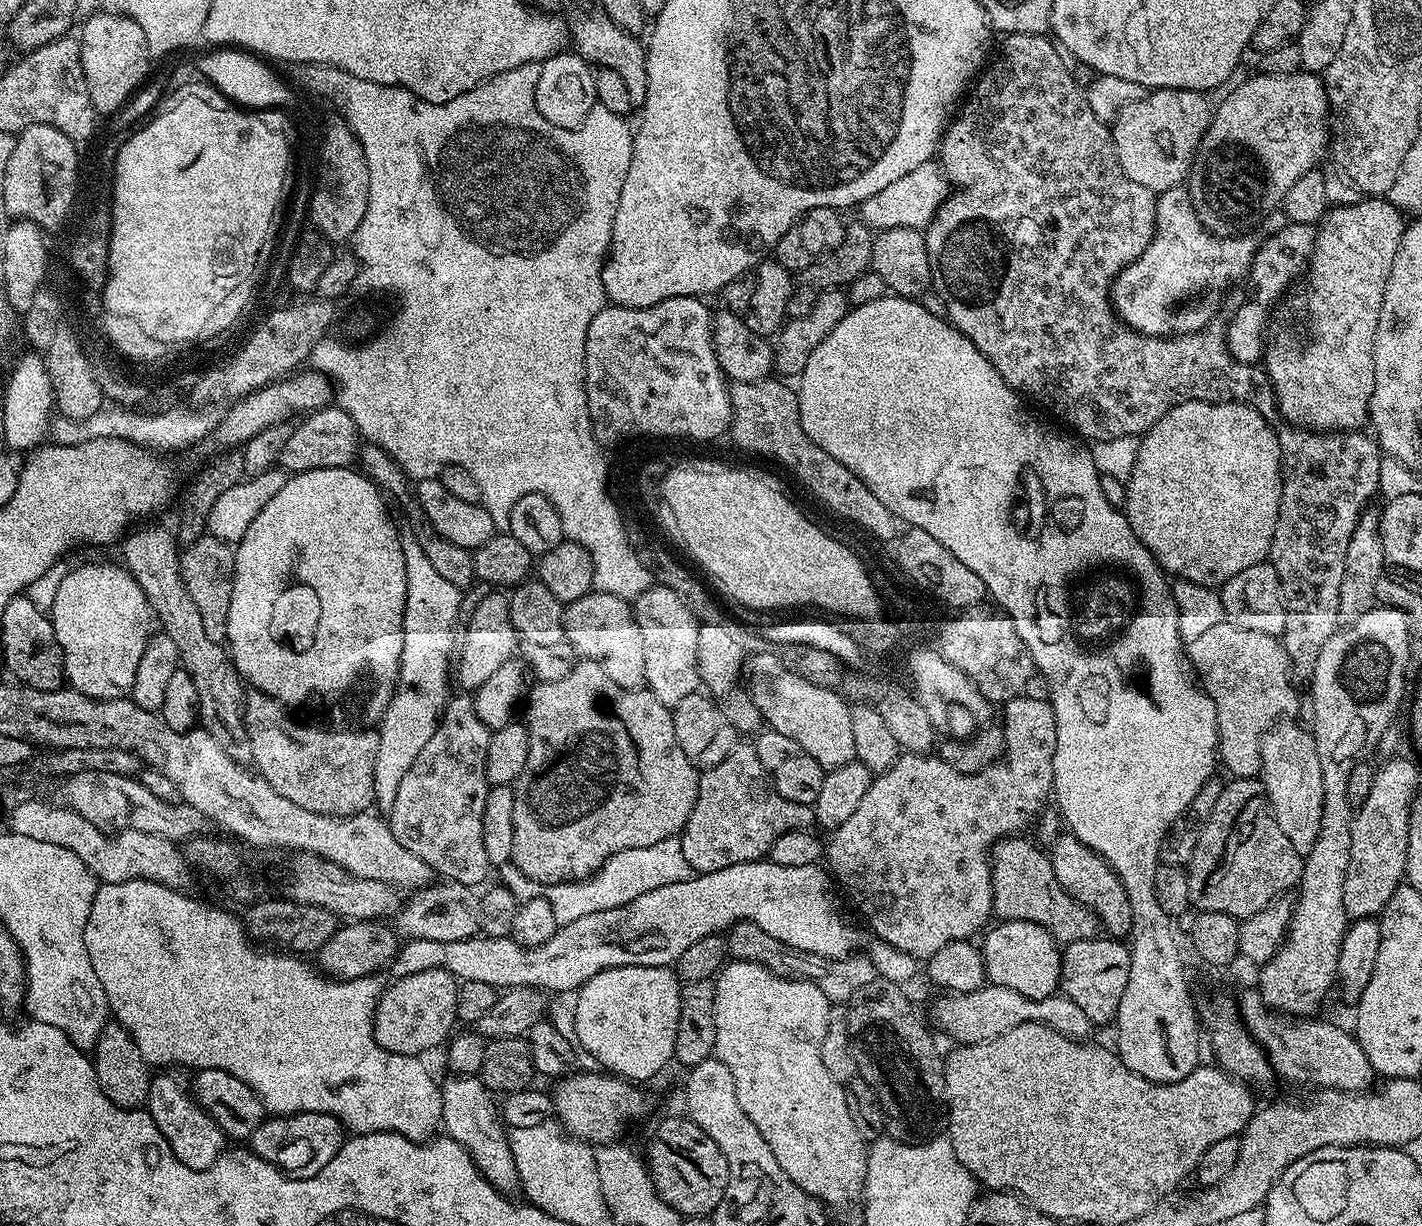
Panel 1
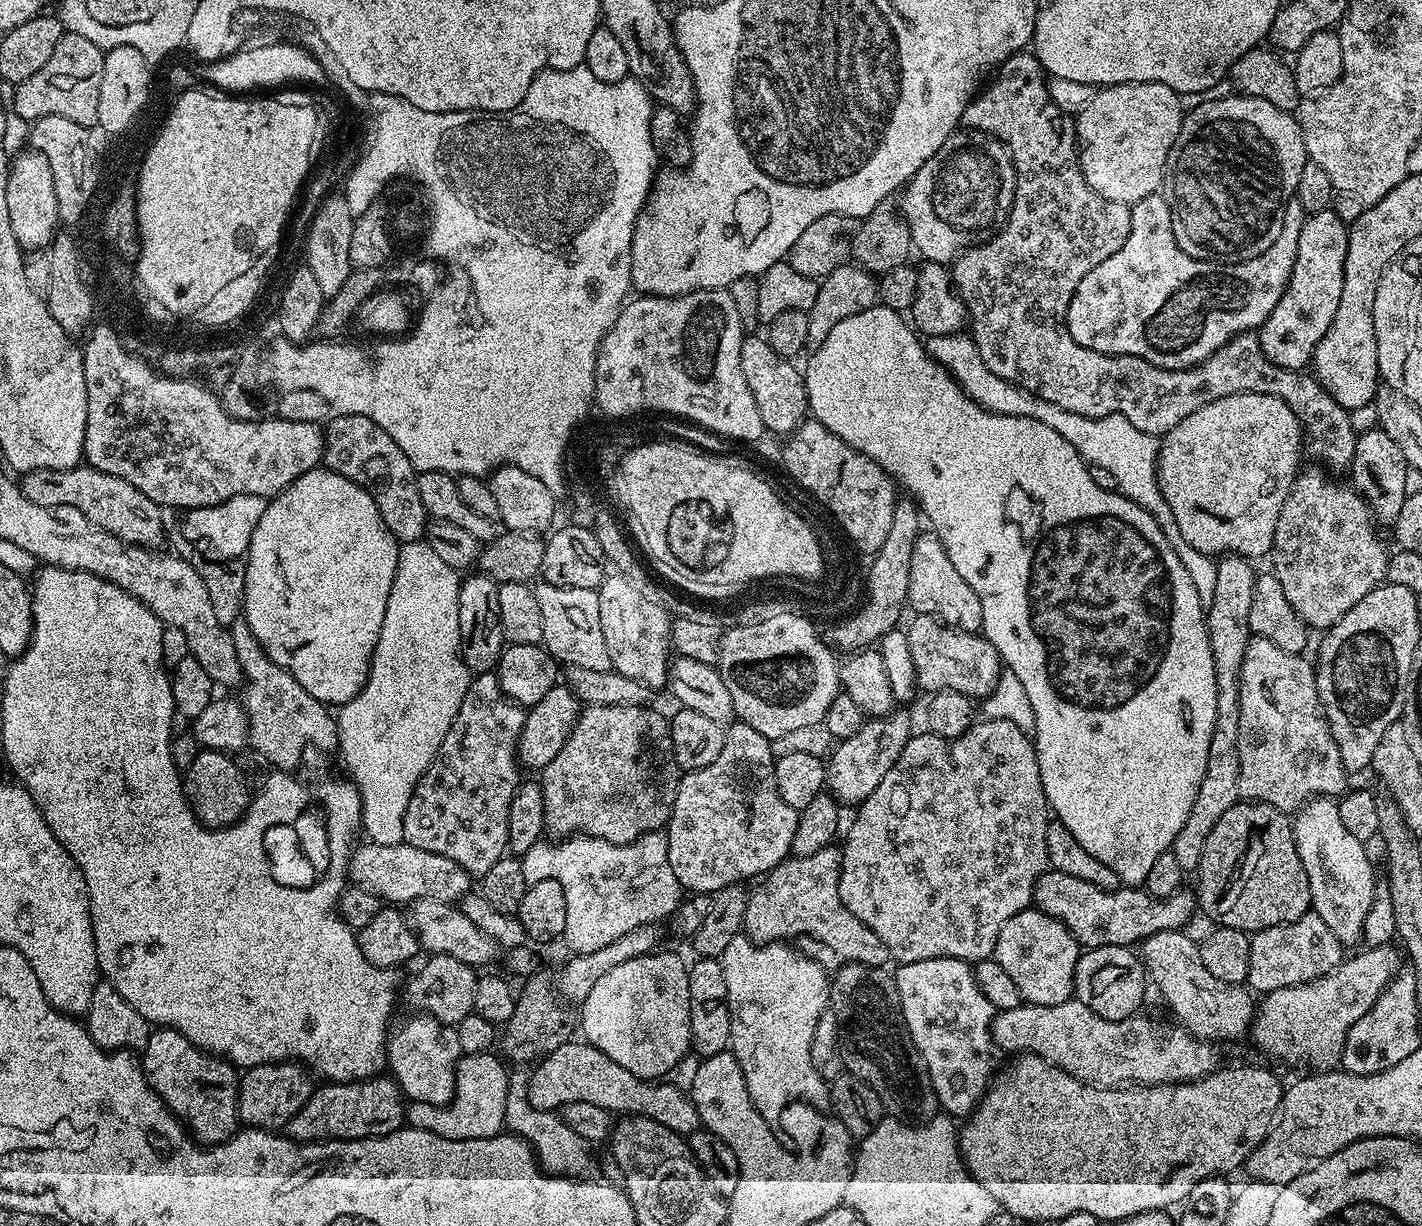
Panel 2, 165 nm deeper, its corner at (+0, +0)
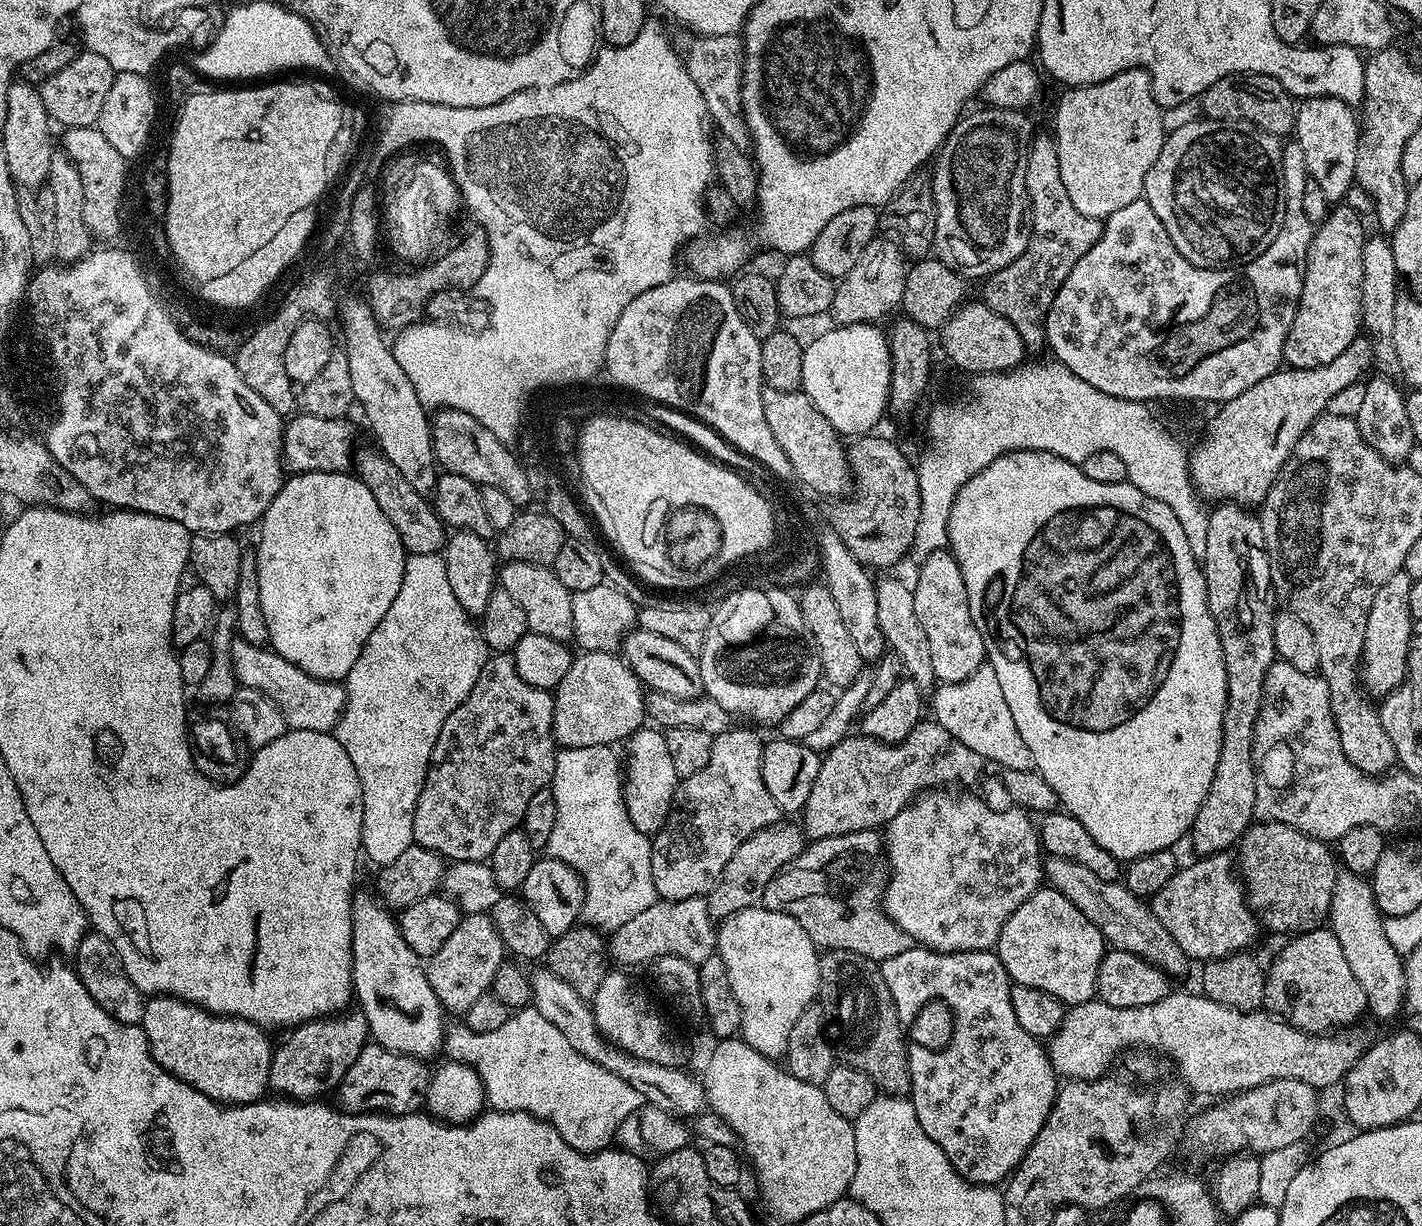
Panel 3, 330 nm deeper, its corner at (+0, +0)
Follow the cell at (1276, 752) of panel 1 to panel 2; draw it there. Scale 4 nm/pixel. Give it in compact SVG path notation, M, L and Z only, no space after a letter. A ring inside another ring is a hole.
M1317 796L1315 800L1308 801L1303 808L1295 813L1292 820L1292 833L1296 839L1298 846L1298 858L1302 858L1302 870L1306 870L1306 878L1310 882L1310 898L1312 899L1311 911L1318 914L1318 918L1322 918L1322 922L1326 922L1326 926L1330 926L1330 930L1334 930L1334 938L1338 938L1340 943L1345 946L1351 944L1360 944L1364 934L1364 923L1366 922L1366 914L1370 913L1370 906L1372 905L1373 898L1376 897L1378 885L1376 885L1376 872L1372 869L1372 860L1368 857L1365 841L1354 838L1354 834L1346 831L1346 826L1342 826L1342 817L1338 815L1340 809L1339 803L1335 799L1326 796Z

